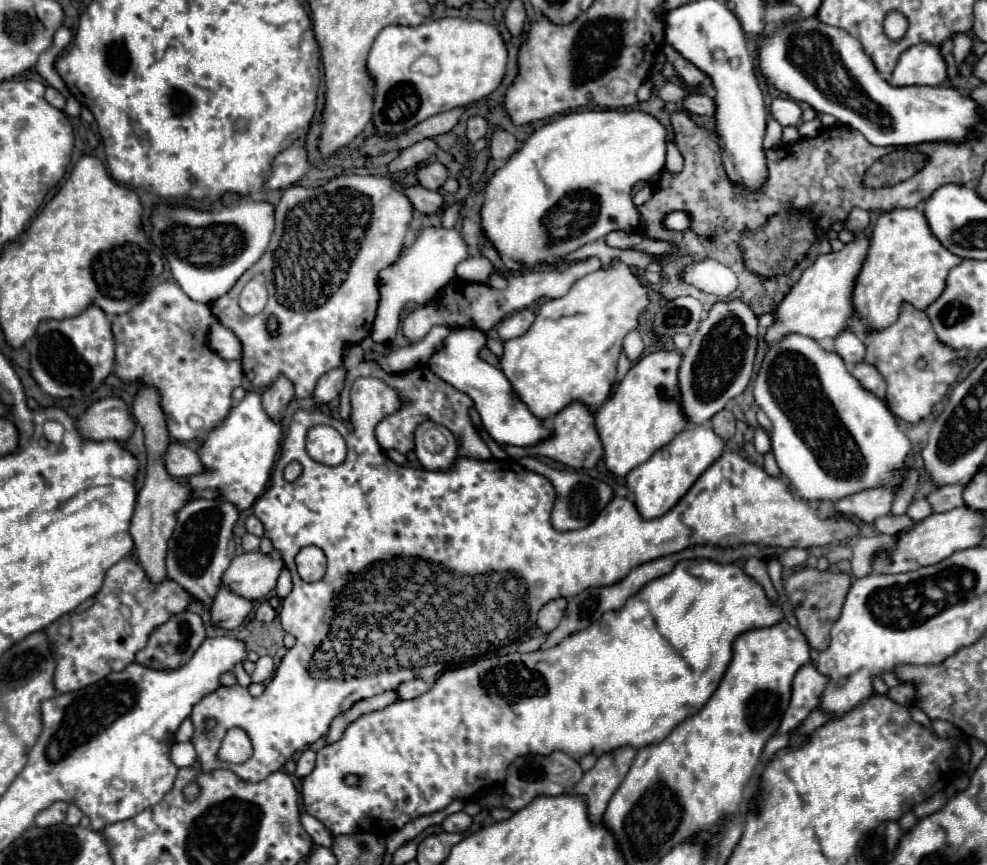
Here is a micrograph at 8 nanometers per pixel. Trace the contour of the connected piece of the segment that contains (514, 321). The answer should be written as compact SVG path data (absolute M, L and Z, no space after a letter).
M521 310L521 312L515 312L513 316L505 318L503 322L499 322L497 332L499 332L501 340L507 342L507 340L511 340L511 338L523 336L523 334L531 328L533 320L535 320L535 314L533 314L531 310Z

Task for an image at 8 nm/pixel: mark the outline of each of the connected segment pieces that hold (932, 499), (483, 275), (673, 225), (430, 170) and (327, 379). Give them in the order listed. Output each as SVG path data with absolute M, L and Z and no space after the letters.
M947 484L935 488L925 500L933 506L933 512L947 512L963 504L963 490L965 484Z
M475 254L457 266L457 278L465 282L485 282L493 272L495 268L481 254Z
M671 212L663 218L663 228L665 230L683 232L683 230L689 230L689 226L691 226L691 216L687 212Z
M441 162L425 164L425 166L421 166L421 170L417 172L417 178L419 178L421 186L425 186L425 188L429 188L429 190L439 190L449 176L451 176L449 168L443 166Z
M343 364L339 368L335 368L335 370L329 370L325 376L321 376L319 382L317 382L315 394L313 394L315 402L317 404L327 404L333 398L337 398L339 392L341 392L341 388L343 388L345 376L347 376L347 370L345 370Z

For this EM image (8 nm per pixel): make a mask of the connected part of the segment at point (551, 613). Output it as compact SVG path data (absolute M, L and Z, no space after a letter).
M555 598L551 602L547 602L541 612L539 612L539 618L537 618L537 626L541 632L551 632L555 630L555 626L561 622L563 618L563 612L565 612L565 606L567 606L567 600L565 598Z

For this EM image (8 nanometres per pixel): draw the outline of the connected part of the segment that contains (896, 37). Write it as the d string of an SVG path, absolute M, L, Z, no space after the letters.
M891 12L884 20L884 31L889 39L894 42L901 40L908 27L908 22L903 14Z

